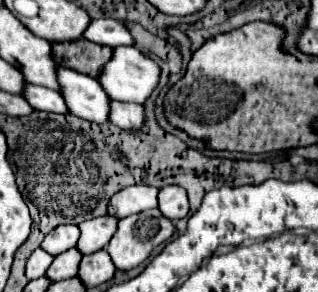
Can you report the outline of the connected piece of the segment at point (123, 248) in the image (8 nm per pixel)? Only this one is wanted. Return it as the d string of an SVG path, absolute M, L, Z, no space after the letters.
M148 209L132 217L120 219L118 231L108 243L108 253L114 265L122 271L138 267L160 243L174 235L174 223L162 215L162 211Z

